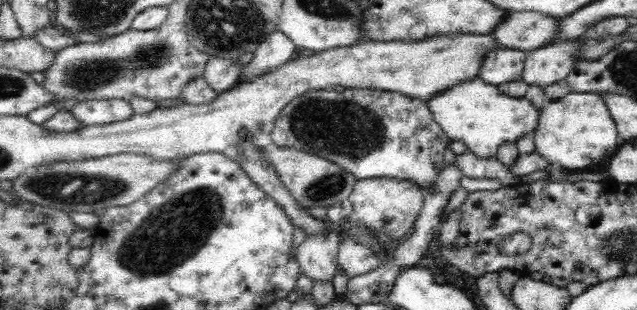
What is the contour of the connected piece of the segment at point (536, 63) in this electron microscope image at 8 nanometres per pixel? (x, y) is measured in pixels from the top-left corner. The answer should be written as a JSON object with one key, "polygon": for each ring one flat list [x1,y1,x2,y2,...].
{"polygon":[[576,39,527,51,521,80,528,86,542,89,565,80,576,63,576,52]]}

